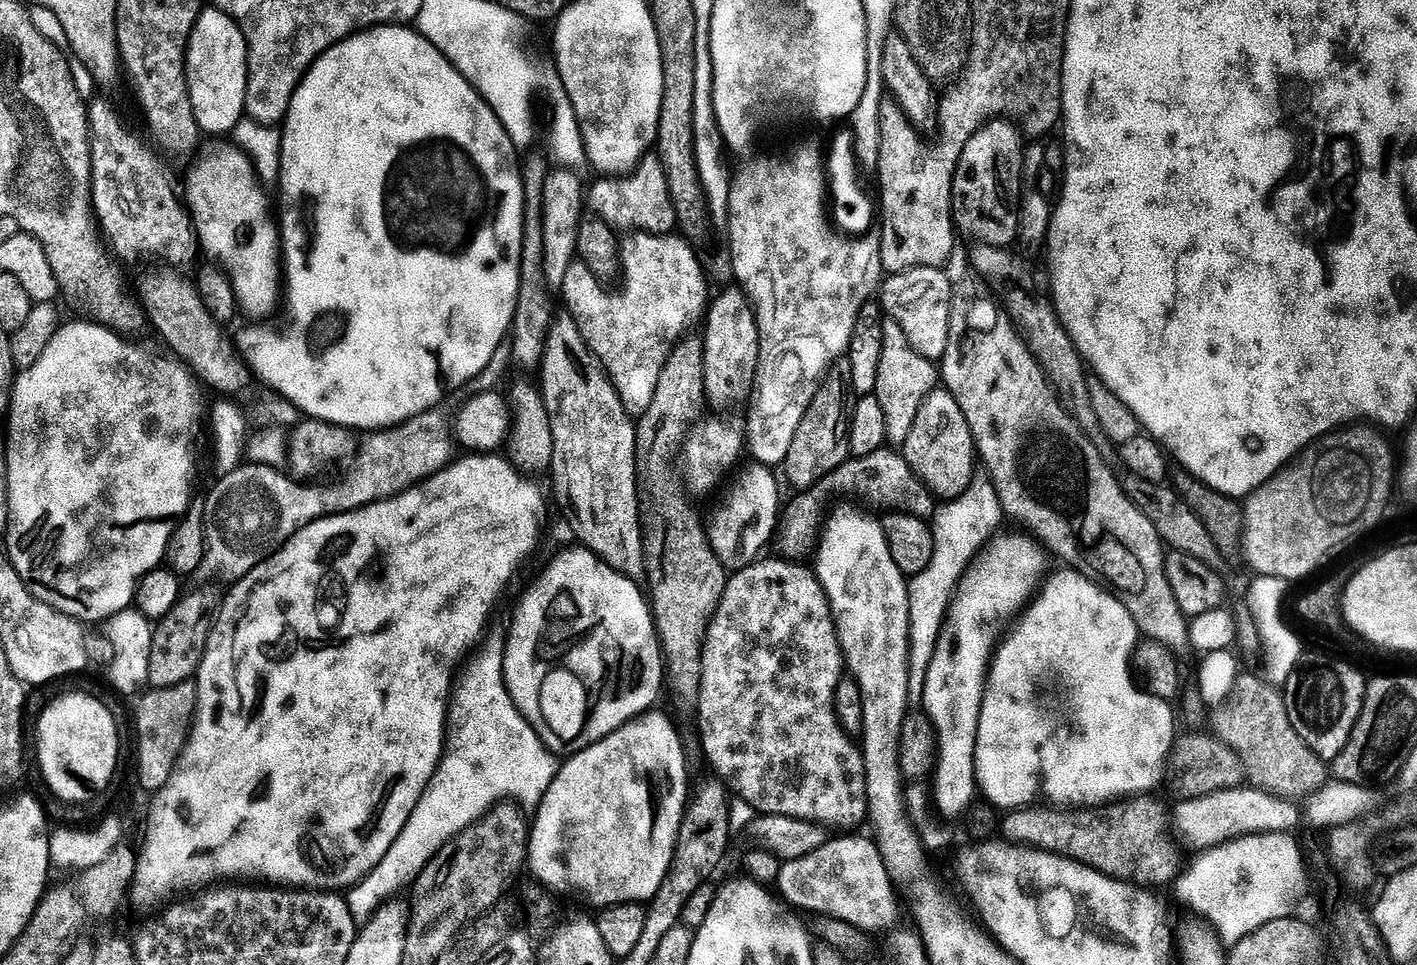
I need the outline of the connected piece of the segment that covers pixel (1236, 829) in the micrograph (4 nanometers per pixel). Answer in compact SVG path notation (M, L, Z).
M1228 786L1223 791L1210 793L1208 796L1198 797L1195 800L1180 800L1177 803L1176 816L1174 812L1174 828L1180 831L1179 839L1189 844L1197 850L1205 850L1227 844L1229 841L1239 841L1241 838L1252 838L1257 834L1279 834L1278 832L1288 832L1298 824L1298 816L1289 801L1278 799L1265 792L1259 792L1254 787L1243 786L1244 788L1234 788Z

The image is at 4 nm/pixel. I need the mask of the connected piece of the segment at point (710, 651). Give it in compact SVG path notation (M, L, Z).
M783 558L775 559L761 559L733 571L727 577L724 590L716 602L716 611L708 622L708 630L704 633L702 647L698 653L698 699L695 703L697 702L696 720L700 723L700 748L704 751L709 766L716 771L715 779L723 784L729 793L737 792L753 808L753 813L798 818L810 824L823 826L825 829L856 830L859 829L856 827L860 823L862 825L865 823L868 795L861 749L857 745L856 748L852 745L853 737L844 730L836 713L835 692L841 677L845 675L846 665L844 651L840 649L840 641L836 638L833 614L820 581L816 579L815 571L808 569L807 572L806 569L800 568L804 566L799 563L789 562Z

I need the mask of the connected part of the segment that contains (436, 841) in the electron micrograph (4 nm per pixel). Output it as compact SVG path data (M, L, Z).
M499 639L485 642L476 656L476 661L465 670L464 677L460 680L460 689L456 692L456 705L452 710L451 687L442 688L439 723L445 727L445 731L440 761L427 781L423 794L416 800L402 832L391 844L381 862L347 893L348 910L358 926L367 924L373 913L383 907L392 895L400 888L406 888L408 883L418 877L446 841L452 840L501 803L518 800L517 805L523 811L534 812L540 807L541 798L545 796L546 790L553 784L553 778L559 772L557 755L545 747L537 732L524 721L524 715L516 709L508 696L508 691L504 689L503 677L500 675L502 655L503 645Z

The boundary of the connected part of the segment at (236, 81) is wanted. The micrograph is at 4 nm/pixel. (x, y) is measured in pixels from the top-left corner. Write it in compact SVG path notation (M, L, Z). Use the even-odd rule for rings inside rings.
M214 7L201 11L198 22L188 39L184 70L187 72L188 97L190 98L192 113L196 119L197 129L201 133L209 132L212 138L223 137L223 132L231 133L245 115L244 98L246 82L248 81L248 43L244 41L240 28L225 12L220 12Z

